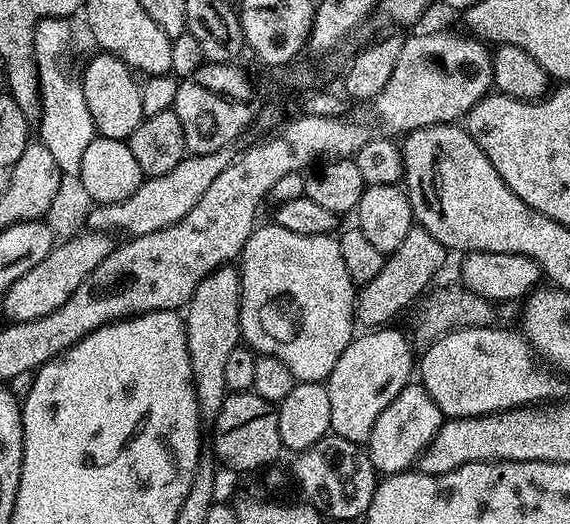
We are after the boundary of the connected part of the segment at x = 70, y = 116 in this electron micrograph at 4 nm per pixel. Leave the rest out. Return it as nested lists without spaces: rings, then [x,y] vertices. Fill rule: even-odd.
[[[41,19],[34,26],[34,53],[33,62],[38,68],[38,89],[40,92],[40,102],[42,105],[42,117],[36,124],[37,138],[52,153],[54,163],[62,170],[63,176],[77,177],[80,173],[80,161],[84,161],[84,152],[88,150],[88,145],[96,137],[92,113],[88,113],[88,101],[84,101],[84,89],[82,80],[74,73],[73,69],[66,67],[66,62],[70,59],[70,38],[74,31],[70,28],[71,20],[64,19]]]

